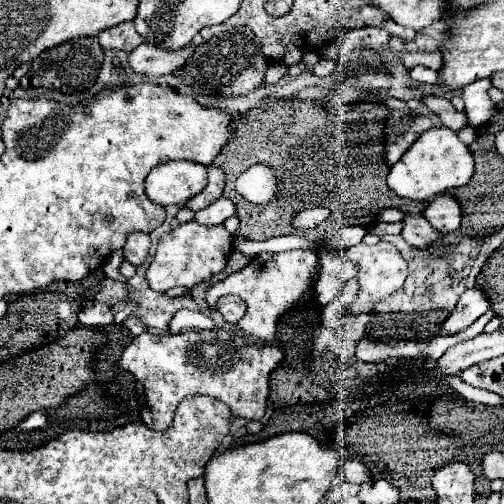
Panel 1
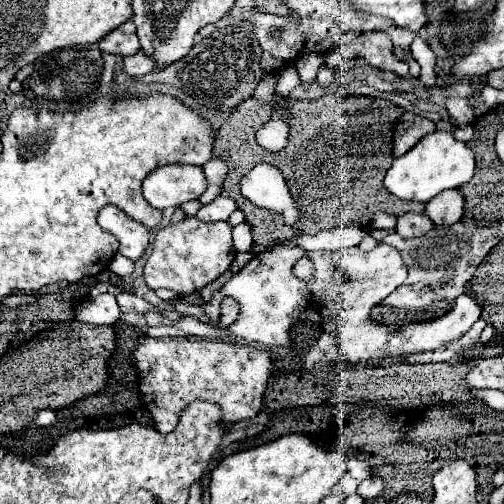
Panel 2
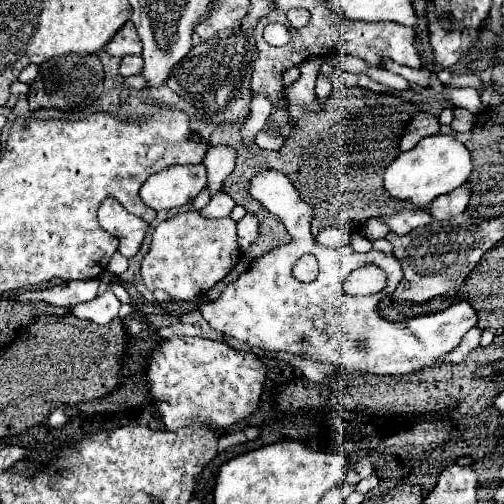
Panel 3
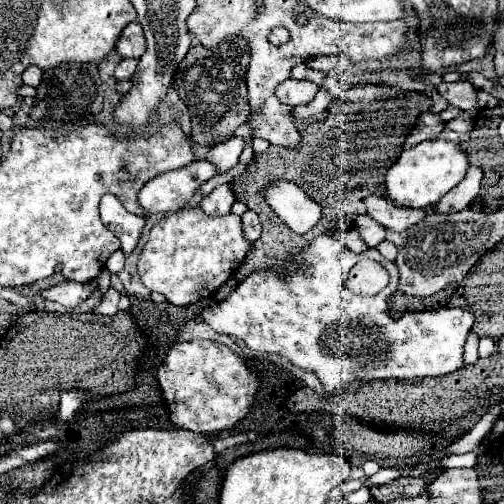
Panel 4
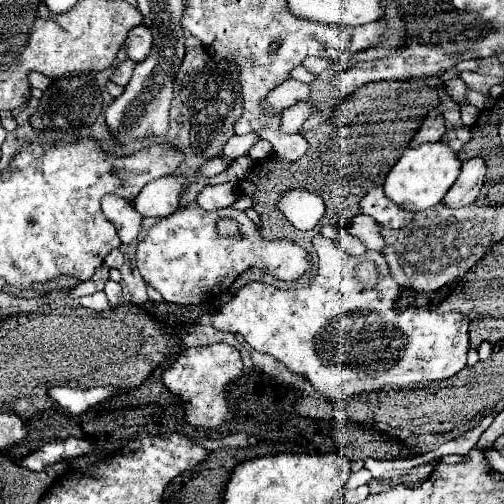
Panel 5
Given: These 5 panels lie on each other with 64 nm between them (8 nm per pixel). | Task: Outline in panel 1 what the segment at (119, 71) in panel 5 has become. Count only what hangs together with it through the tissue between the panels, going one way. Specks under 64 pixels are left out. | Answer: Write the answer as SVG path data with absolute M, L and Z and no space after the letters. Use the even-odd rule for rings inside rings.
M144 42L130 52L130 66L136 72L148 74L148 76L162 76L186 66L194 50L196 50L194 46L186 46L180 50L166 50L156 44Z

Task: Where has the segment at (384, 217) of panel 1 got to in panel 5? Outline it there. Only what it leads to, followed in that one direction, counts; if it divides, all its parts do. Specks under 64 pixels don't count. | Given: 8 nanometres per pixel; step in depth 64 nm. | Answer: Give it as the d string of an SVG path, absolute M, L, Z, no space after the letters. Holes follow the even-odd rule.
M364 214L354 216L350 220L348 232L352 236L360 238L368 250L382 250L384 248L384 238L380 236L380 226L370 216L364 216Z

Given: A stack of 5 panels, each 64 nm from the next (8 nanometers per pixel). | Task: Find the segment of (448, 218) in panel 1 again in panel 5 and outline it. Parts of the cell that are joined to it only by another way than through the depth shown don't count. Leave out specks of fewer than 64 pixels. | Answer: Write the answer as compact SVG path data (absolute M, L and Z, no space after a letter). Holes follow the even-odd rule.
M472 158L464 162L456 184L448 190L442 204L448 208L462 208L472 204L484 184L484 174L486 174L486 164L482 158Z

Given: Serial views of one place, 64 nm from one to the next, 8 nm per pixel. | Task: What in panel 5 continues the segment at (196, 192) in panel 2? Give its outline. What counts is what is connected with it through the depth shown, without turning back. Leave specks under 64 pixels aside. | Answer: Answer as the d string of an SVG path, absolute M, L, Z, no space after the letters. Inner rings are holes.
M212 158L212 160L206 160L206 162L198 168L198 174L204 176L204 178L210 178L210 176L220 174L220 172L226 170L228 166L230 166L230 164L224 162L224 160L220 160L220 158ZM164 176L142 188L136 196L136 210L142 216L162 218L180 208L180 196L188 188L190 180L184 176Z

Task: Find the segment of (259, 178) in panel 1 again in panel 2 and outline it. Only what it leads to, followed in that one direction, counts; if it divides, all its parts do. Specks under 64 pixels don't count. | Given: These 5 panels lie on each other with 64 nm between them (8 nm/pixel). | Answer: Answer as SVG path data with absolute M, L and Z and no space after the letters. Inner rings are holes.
M256 164L248 170L248 174L240 180L240 192L256 206L282 212L284 222L290 226L302 218L288 192L282 172L270 164Z

